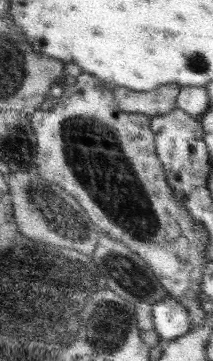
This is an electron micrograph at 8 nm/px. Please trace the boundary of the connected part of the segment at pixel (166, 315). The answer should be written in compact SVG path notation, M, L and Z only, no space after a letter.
M167 297L151 306L154 328L164 340L174 340L190 329L188 309L181 306L174 297Z

